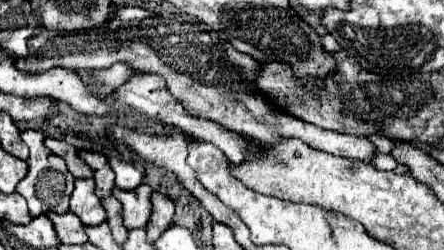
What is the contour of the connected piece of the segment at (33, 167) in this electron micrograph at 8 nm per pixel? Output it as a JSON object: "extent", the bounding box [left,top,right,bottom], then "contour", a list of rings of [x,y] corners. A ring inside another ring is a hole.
{"extent":[17,130,75,216],"contour":[[[25,130],[21,132],[21,140],[27,144],[27,148],[31,150],[29,154],[29,172],[27,176],[17,184],[17,192],[27,200],[29,204],[29,212],[31,216],[39,216],[39,214],[45,214],[45,212],[57,212],[57,214],[65,214],[69,210],[69,196],[73,192],[73,182],[75,178],[69,174],[65,162],[49,152],[49,148],[45,148],[43,144],[43,134],[41,132],[35,132],[35,130]]]}

